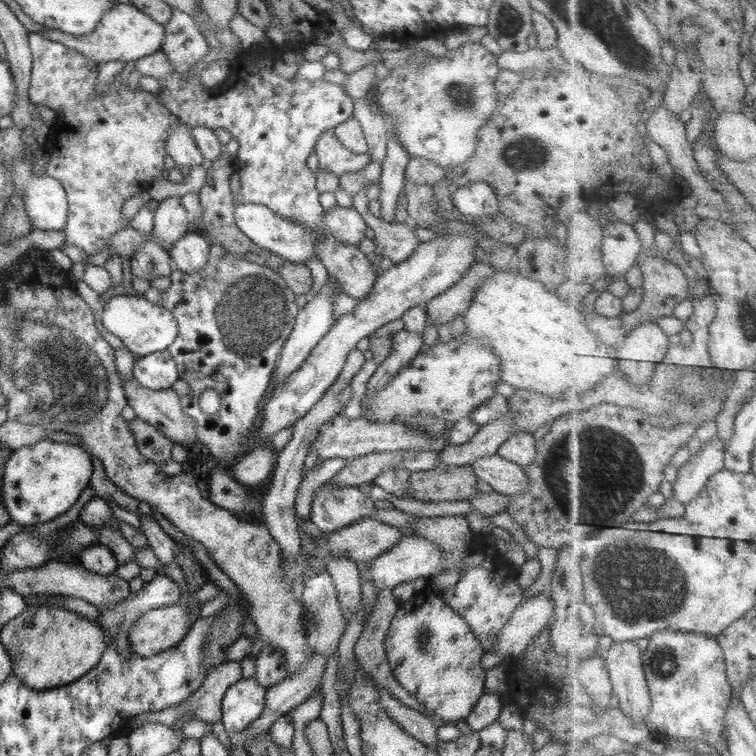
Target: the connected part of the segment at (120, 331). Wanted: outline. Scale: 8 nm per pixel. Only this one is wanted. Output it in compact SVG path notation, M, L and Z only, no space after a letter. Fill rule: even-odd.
M141 293L114 295L105 303L100 322L104 329L123 341L128 351L138 357L167 351L178 335L178 324L174 316L146 300Z

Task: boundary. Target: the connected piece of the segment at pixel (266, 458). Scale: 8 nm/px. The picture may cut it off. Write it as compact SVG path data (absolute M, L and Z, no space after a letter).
M271 443L260 445L245 454L228 470L234 475L234 479L243 485L258 484L268 478L274 470L274 450Z

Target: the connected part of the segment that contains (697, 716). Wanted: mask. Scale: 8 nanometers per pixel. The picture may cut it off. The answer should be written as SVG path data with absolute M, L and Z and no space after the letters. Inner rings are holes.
M661 630L654 634L645 651L645 667L654 702L648 725L657 736L668 741L671 741L671 738L702 740L715 747L721 754L729 753L731 744L726 739L725 729L735 688L730 682L729 666L721 642L704 633Z

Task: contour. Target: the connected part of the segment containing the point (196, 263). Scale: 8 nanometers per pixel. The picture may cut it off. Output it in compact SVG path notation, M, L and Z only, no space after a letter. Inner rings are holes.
M195 229L186 232L170 249L173 267L185 274L198 273L206 266L209 258L210 244Z

